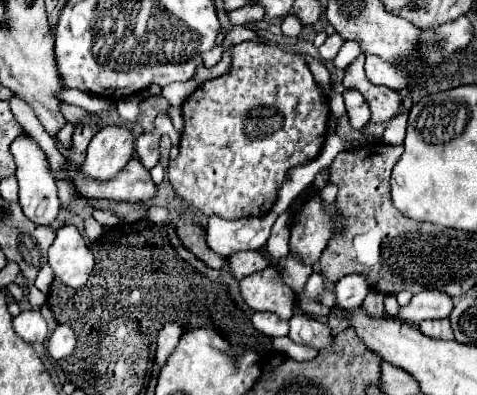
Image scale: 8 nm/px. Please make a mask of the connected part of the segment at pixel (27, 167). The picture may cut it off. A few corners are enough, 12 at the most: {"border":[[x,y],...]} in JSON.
{"border":[[29,133],[11,143],[19,203],[37,225],[59,213],[45,151]]}

